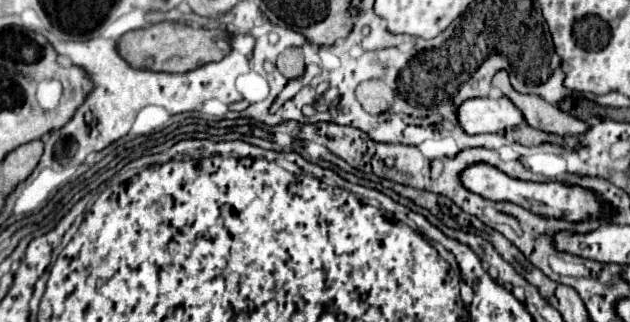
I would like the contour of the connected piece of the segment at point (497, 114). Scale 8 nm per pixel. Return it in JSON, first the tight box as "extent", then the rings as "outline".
{"extent":[456,97,524,135],"outline":[[[476,97],[466,99],[458,109],[456,117],[460,127],[468,135],[476,133],[496,133],[510,127],[516,127],[524,121],[522,113],[506,99],[492,99],[492,97]]]}

